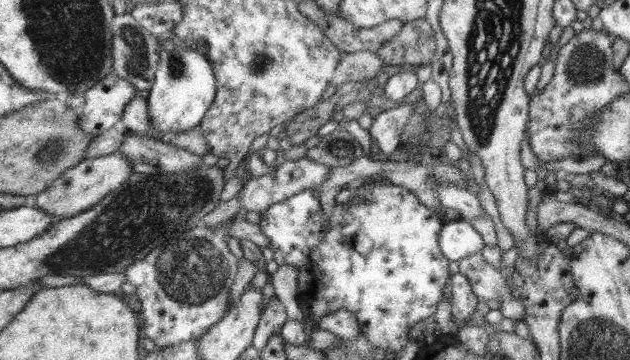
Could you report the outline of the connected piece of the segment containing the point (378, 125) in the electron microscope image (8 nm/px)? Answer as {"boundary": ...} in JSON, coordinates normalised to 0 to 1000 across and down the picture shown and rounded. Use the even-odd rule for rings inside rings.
{"boundary":[[[640,289],[627,300],[600,308],[584,358],[589,392],[614,431],[624,431],[635,406],[633,372],[644,331],[654,317],[652,292]]]}

